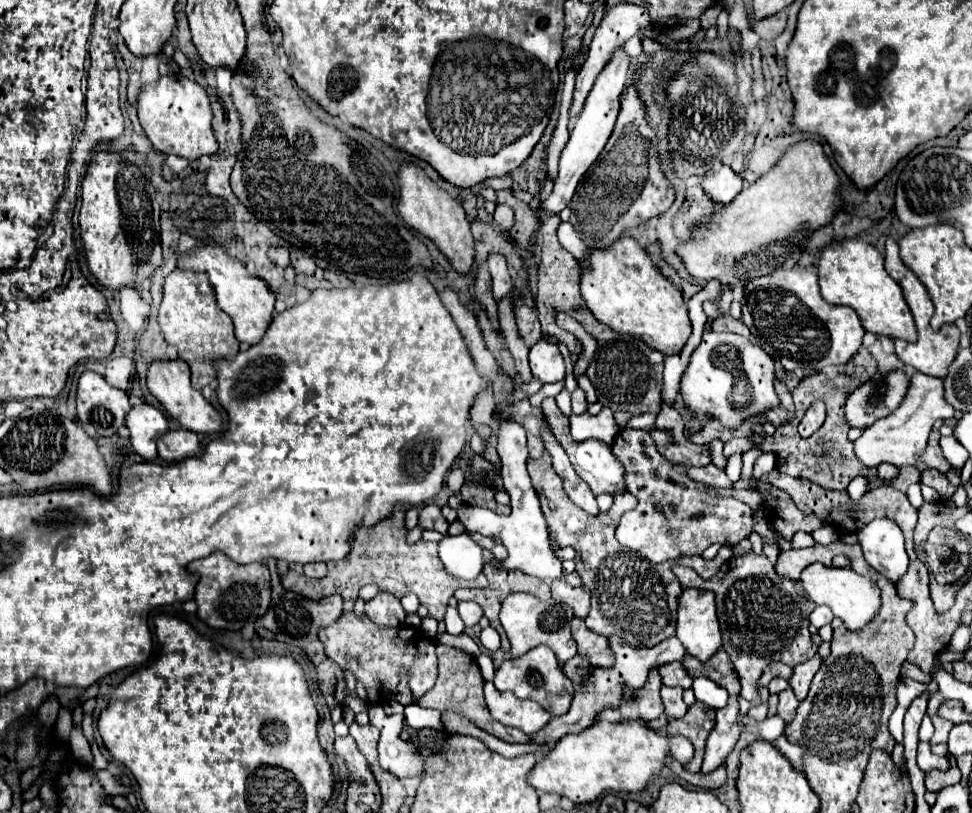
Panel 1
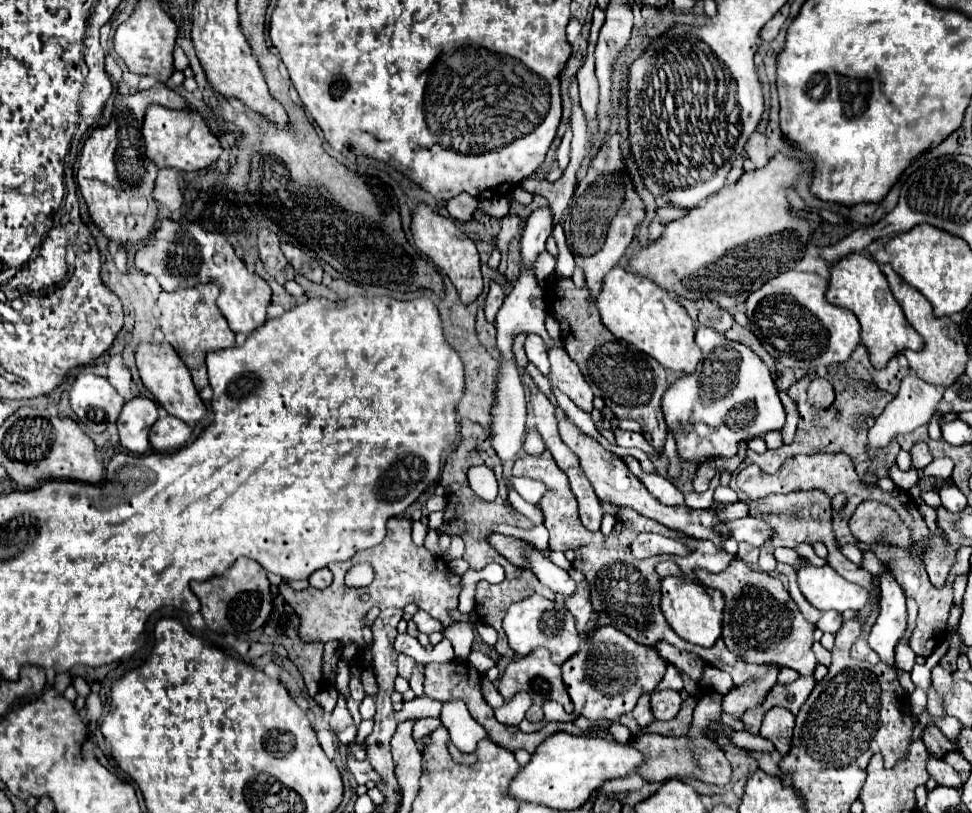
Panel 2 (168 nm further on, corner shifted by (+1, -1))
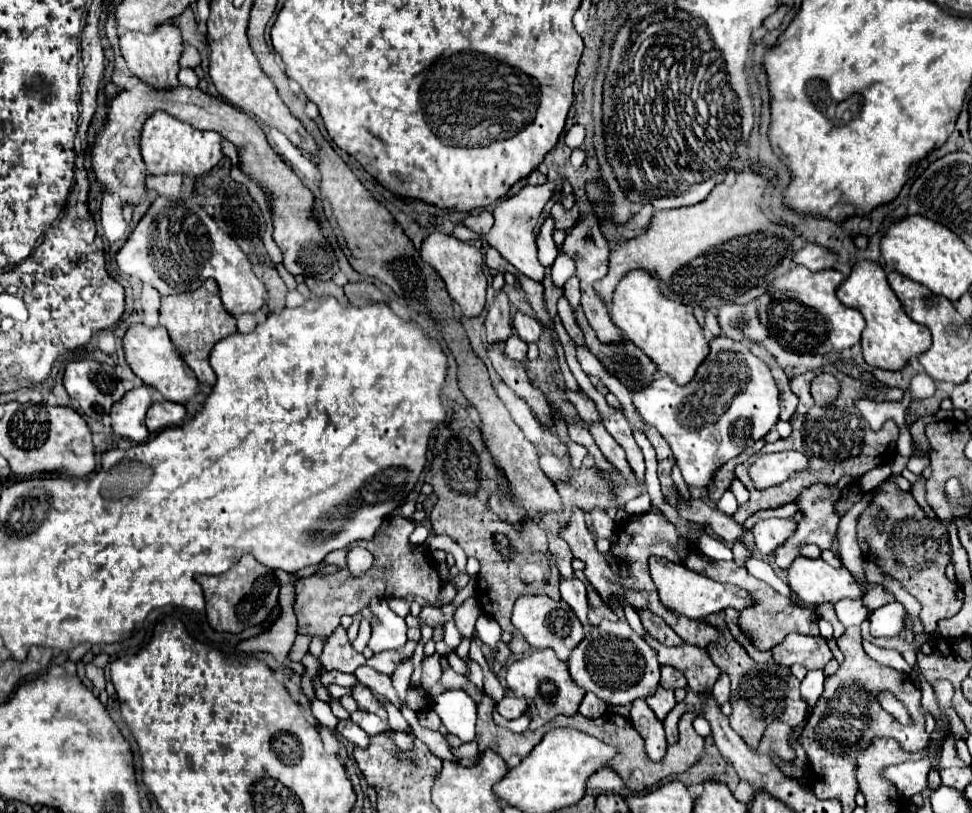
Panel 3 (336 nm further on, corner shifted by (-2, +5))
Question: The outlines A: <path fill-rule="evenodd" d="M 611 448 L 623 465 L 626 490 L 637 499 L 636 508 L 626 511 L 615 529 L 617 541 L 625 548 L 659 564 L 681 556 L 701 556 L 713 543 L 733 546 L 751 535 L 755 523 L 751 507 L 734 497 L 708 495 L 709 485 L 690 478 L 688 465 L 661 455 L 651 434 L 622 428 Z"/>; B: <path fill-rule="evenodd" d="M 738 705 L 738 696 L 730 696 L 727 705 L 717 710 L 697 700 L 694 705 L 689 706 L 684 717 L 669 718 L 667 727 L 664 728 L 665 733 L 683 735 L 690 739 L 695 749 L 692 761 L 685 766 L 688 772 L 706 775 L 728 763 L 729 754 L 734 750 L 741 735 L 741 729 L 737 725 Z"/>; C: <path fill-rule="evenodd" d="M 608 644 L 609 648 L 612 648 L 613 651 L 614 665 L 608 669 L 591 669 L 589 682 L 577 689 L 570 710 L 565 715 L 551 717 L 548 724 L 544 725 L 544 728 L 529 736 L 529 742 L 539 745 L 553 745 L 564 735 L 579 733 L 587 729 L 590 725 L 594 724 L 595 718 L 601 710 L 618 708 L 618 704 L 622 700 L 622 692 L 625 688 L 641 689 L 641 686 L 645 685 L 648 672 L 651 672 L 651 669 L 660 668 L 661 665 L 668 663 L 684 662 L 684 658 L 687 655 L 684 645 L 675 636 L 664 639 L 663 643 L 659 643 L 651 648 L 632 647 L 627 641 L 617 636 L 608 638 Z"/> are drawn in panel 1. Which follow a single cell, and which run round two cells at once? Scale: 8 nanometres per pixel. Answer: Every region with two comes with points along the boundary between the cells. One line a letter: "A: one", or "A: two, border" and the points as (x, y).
A: one
B: two, border (716, 710), (713, 726), (706, 738), (699, 772)
C: one

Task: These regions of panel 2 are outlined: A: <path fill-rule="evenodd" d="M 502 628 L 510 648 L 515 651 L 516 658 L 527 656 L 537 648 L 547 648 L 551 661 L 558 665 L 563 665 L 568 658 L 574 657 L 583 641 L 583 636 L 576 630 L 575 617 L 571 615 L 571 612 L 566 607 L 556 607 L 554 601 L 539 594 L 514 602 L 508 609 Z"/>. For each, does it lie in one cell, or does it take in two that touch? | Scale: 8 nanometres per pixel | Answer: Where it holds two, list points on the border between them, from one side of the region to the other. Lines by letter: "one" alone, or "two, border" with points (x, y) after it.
A: one

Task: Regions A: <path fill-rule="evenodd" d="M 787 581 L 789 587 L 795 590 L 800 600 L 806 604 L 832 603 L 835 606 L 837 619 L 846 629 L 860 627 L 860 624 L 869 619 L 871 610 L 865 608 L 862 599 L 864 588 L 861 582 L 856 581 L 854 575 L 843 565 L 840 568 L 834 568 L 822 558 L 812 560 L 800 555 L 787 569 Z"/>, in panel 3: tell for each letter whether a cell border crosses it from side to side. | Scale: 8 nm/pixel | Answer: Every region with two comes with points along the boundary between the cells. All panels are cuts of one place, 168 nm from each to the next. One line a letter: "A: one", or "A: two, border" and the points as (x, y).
A: two, border (861, 598), (842, 598), (833, 604)

